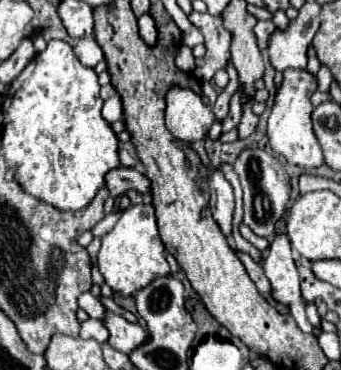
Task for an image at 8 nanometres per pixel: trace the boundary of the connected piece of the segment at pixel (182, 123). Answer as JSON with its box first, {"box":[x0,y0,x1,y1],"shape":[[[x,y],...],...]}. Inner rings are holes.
{"box":[166,87,214,141],"shape":[[[172,87],[166,95],[166,127],[180,141],[202,139],[214,123],[214,113],[192,89]]]}

